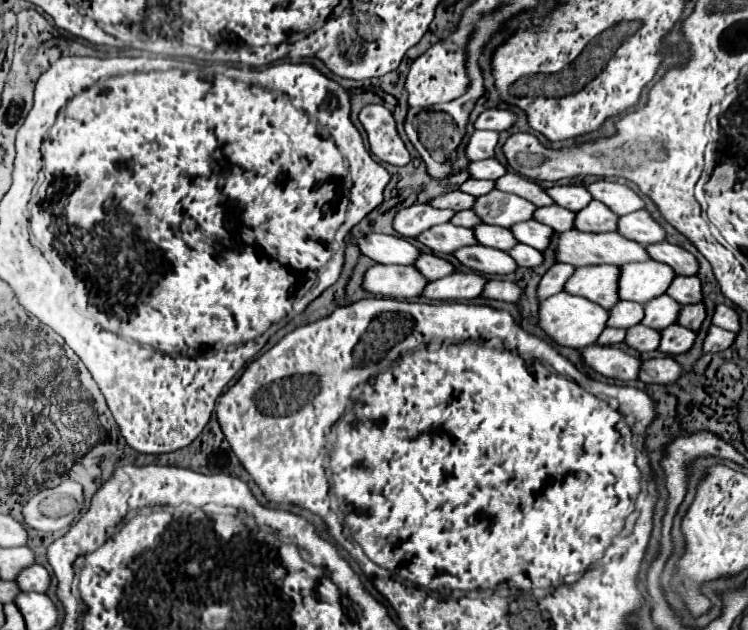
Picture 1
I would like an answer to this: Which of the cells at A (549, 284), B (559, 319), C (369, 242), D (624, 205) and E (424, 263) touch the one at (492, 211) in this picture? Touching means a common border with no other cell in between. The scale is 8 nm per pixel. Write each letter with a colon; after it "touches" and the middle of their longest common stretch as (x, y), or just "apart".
A: apart
B: apart
C: apart
D: apart
E: apart

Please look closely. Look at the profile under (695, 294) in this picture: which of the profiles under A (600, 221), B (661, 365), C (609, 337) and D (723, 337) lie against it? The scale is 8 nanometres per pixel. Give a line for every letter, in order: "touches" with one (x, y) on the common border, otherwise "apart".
A: apart
B: apart
C: apart
D: apart

